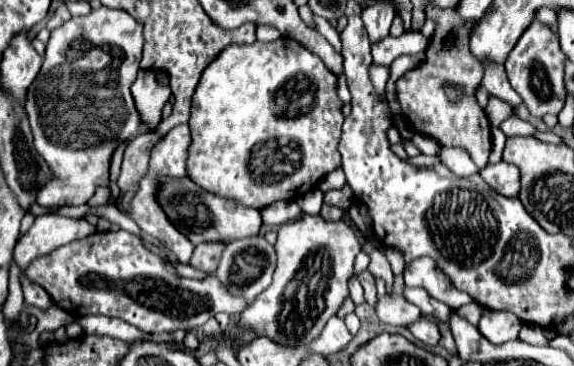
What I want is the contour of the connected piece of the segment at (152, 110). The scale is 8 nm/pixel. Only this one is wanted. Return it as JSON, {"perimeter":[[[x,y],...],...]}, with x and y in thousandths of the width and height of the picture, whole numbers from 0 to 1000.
{"perimeter":[[[244,191],[230,235],[230,257],[237,273],[237,295],[247,311],[247,328],[261,355],[268,355],[279,333],[282,290],[296,268],[296,235],[279,235],[261,191]]]}

